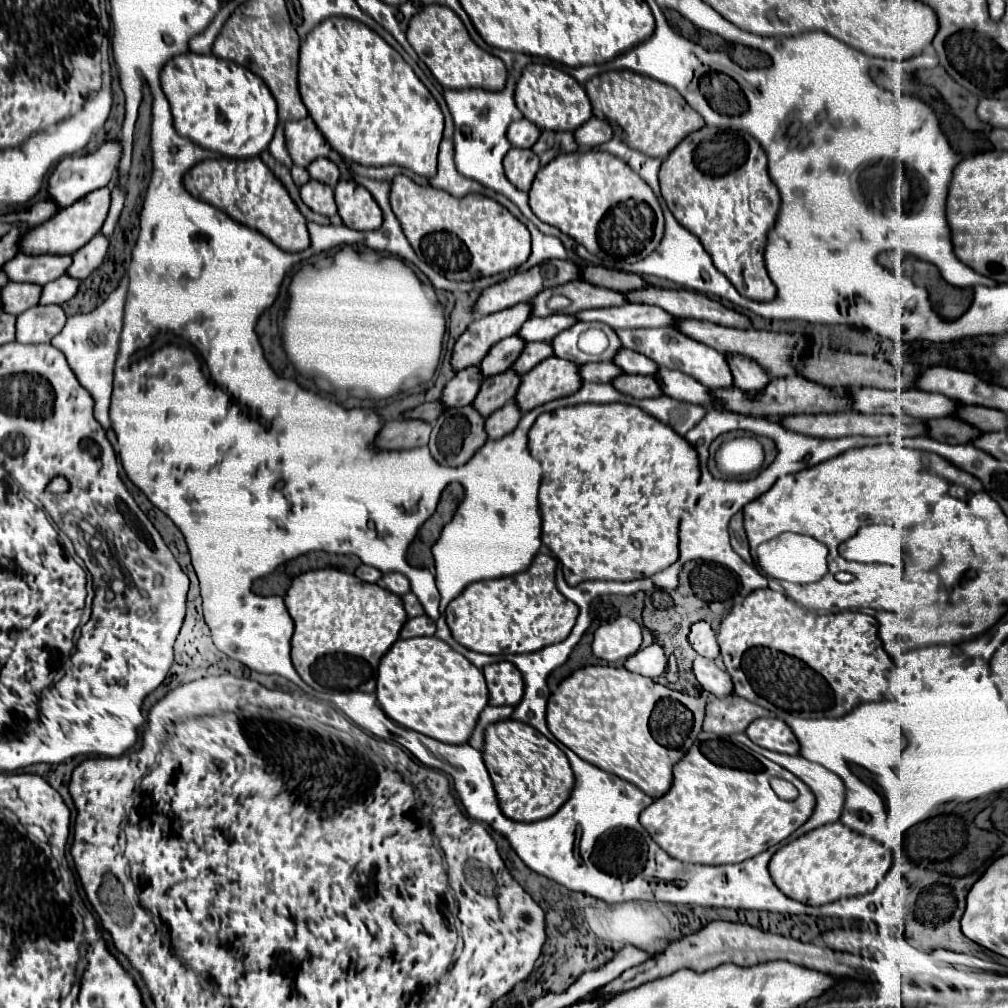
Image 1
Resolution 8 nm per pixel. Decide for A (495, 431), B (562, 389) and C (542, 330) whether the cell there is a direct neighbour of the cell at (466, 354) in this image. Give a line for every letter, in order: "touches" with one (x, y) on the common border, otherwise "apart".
A: apart
B: apart
C: touches (522, 325)

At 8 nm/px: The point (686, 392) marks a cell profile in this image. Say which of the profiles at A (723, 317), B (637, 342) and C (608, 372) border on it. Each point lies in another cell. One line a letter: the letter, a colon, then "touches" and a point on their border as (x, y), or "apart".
A: apart
B: touches (679, 371)
C: apart

